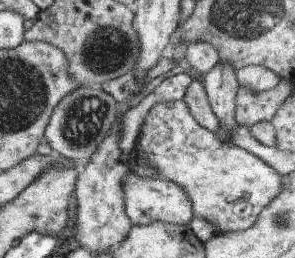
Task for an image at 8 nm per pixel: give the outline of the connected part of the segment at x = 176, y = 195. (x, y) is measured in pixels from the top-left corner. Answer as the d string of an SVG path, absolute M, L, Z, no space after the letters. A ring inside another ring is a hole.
M131 169L127 170L122 180L122 201L124 213L132 225L148 225L157 221L188 225L193 217L190 200L176 184L161 178L142 177Z

